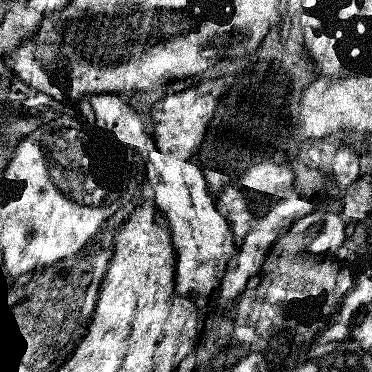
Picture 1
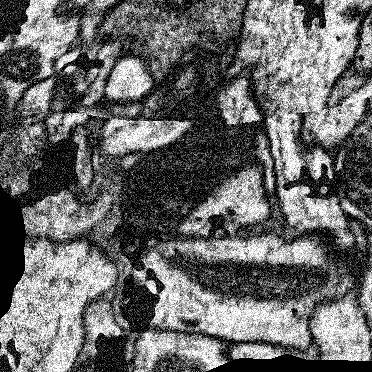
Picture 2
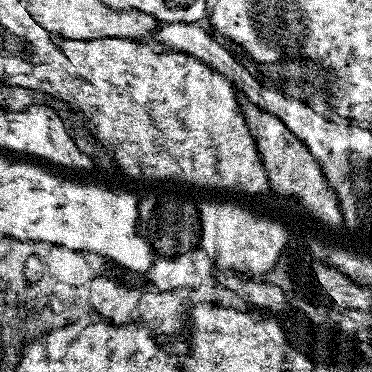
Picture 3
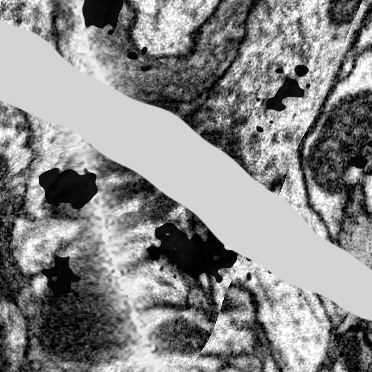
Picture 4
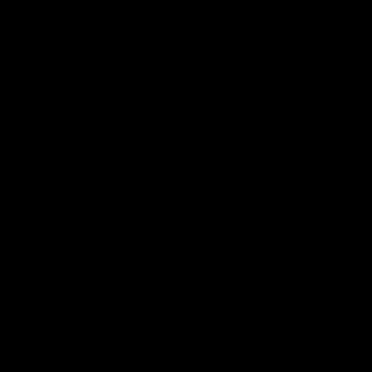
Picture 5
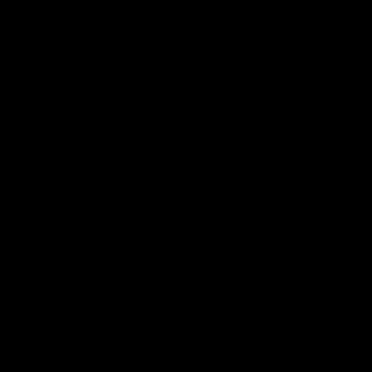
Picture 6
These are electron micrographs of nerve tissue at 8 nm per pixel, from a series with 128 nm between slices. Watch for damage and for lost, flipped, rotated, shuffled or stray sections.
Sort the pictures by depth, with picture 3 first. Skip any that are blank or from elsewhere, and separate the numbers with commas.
3, 4, 2, 1

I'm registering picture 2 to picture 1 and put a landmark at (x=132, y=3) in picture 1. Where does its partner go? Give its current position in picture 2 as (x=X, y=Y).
(x=281, y=314)

